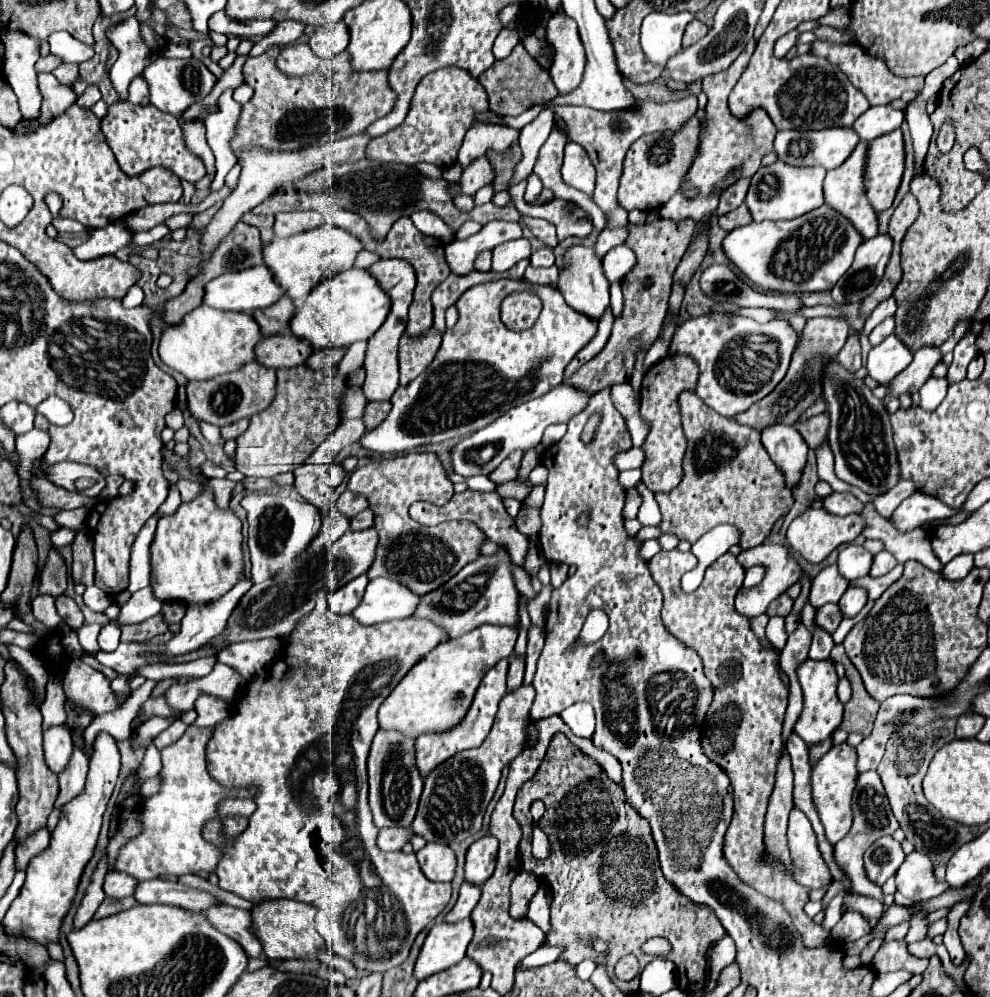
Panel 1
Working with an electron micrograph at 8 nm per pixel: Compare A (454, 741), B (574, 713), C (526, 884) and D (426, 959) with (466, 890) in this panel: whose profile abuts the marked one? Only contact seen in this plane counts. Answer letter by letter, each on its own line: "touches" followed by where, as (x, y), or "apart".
A: apart
B: apart
C: apart
D: touches (458, 921)

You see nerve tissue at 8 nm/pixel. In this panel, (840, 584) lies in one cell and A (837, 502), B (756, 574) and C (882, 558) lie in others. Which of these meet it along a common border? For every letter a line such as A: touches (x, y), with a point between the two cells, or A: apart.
A: apart
B: apart
C: apart

